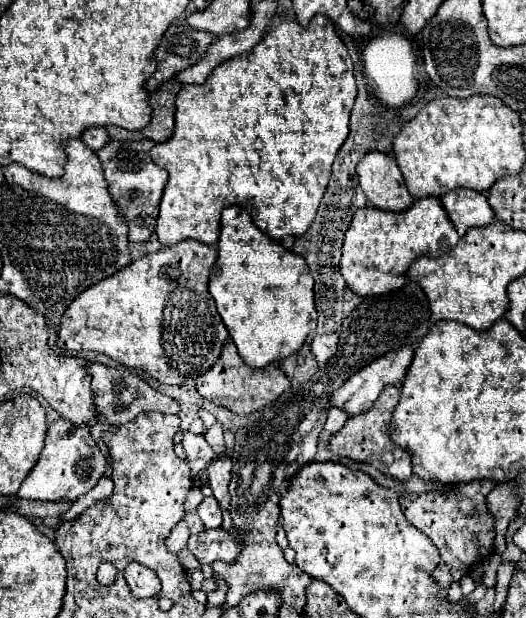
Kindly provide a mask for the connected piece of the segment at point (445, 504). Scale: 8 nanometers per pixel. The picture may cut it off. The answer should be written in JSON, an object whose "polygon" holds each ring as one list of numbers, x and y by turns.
{"polygon":[[474,481,468,485,448,487,448,493,424,493,402,495,400,505,406,519,426,533,440,549,442,561,434,569,432,577,446,593,452,581,460,581,470,573,470,567,494,553,494,515,486,507,486,495,494,489,494,481]]}

